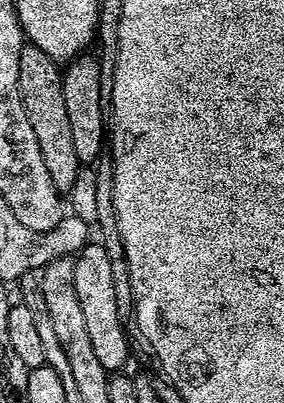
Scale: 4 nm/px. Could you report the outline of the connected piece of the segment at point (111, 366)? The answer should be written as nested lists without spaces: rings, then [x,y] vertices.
[[[89,241],[73,259],[75,265],[75,293],[79,297],[79,306],[83,309],[83,318],[87,324],[87,333],[99,365],[110,373],[117,373],[129,359],[131,340],[119,325],[119,308],[115,301],[115,277],[111,273],[111,260],[107,258],[107,249],[100,241]]]

